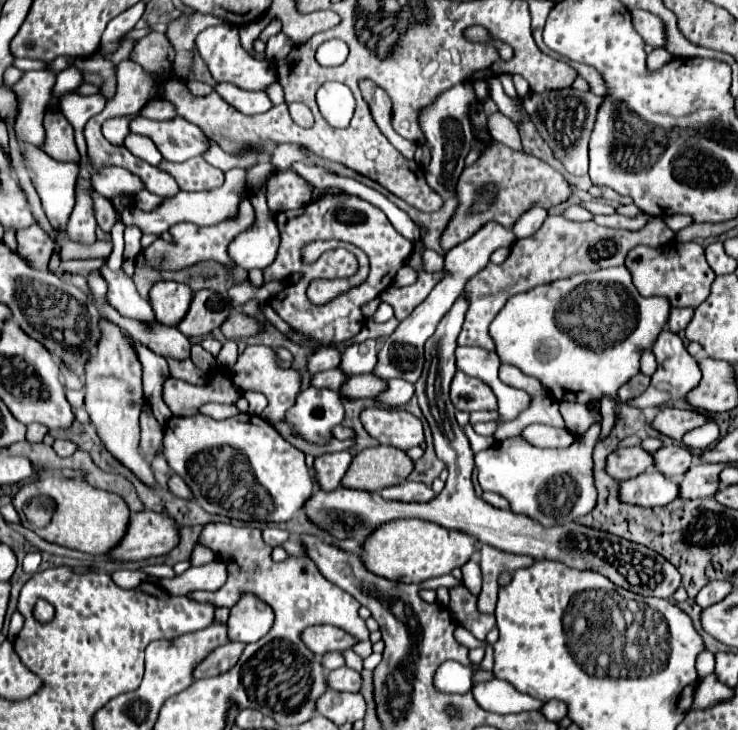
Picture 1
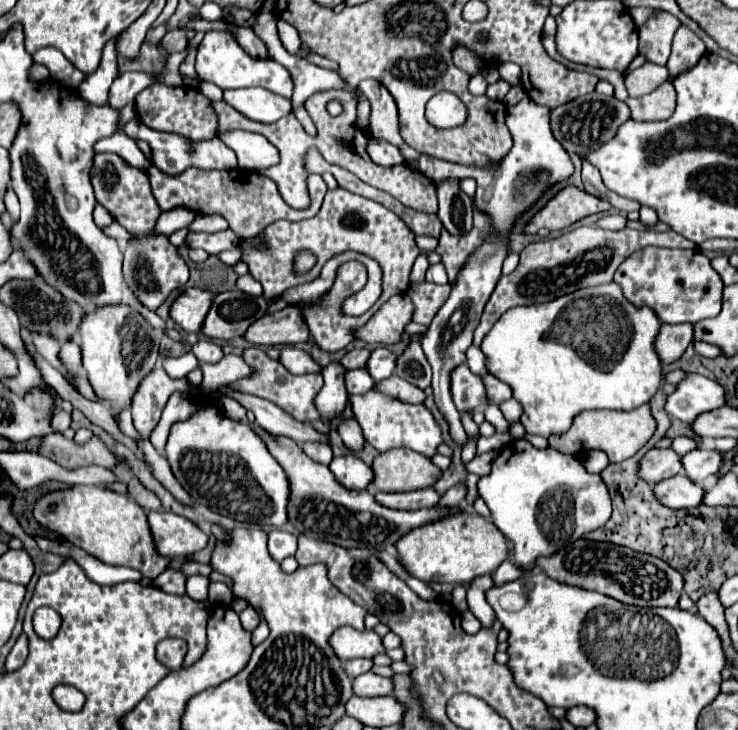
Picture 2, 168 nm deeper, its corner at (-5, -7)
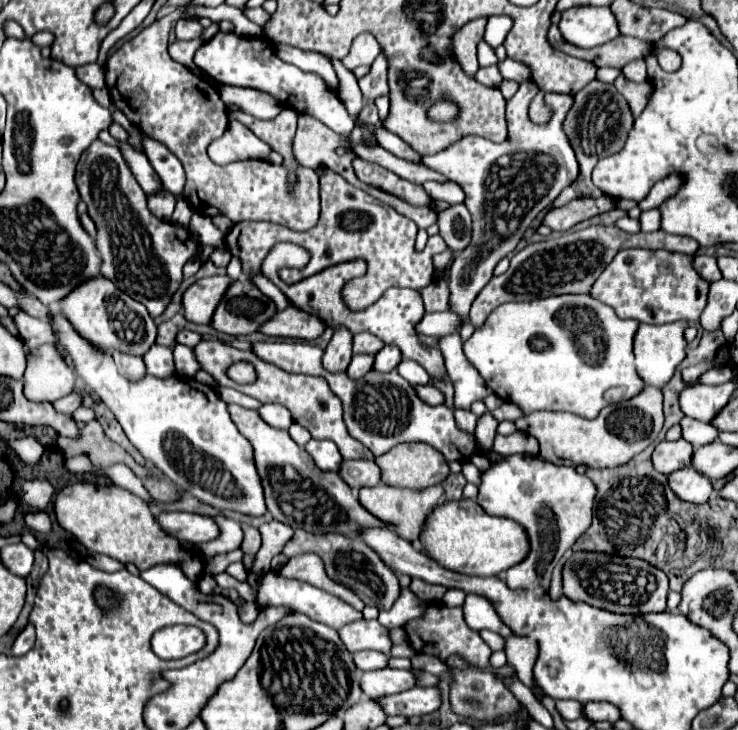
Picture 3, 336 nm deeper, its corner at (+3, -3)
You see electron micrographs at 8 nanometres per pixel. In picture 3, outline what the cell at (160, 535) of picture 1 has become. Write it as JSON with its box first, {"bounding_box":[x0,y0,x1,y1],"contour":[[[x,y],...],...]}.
{"bounding_box":[156,510,220,544],"contour":[[[166,510],[166,512],[160,512],[156,518],[166,532],[190,544],[204,544],[204,542],[218,538],[220,534],[220,528],[212,516]]]}

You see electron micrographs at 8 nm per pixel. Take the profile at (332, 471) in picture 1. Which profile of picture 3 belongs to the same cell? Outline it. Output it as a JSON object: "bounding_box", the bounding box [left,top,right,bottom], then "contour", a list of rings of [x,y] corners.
{"bounding_box":[340,460,380,490],"contour":[[[344,460],[340,476],[350,488],[358,490],[362,486],[376,486],[380,482],[380,468],[368,460]]]}

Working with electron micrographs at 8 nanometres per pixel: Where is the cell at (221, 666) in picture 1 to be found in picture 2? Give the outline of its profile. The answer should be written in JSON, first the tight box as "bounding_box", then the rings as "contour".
{"bounding_box":[252,615,270,646],"contour":[[[260,615],[260,620],[262,623],[259,624],[259,626],[252,632],[252,646],[258,646],[266,636],[269,636],[270,629],[268,627],[268,624],[266,623],[264,617]]]}

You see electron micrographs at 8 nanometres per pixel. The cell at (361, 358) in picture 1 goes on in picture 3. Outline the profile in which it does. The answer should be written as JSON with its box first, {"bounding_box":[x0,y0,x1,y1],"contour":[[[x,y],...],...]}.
{"bounding_box":[374,346,402,372],"contour":[[[386,346],[384,350],[380,350],[380,354],[376,354],[374,370],[378,370],[378,372],[390,372],[390,370],[394,370],[400,362],[402,362],[402,352],[400,352],[400,348],[396,348],[396,346]]]}

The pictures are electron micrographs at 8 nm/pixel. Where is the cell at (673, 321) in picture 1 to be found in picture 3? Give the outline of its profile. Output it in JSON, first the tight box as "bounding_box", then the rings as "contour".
{"bounding_box":[634,322,686,388],"contour":[[[684,322],[662,324],[662,326],[652,326],[652,324],[638,326],[638,332],[634,336],[634,366],[636,366],[638,376],[644,380],[644,384],[664,388],[664,384],[670,382],[676,366],[686,358],[684,328],[686,328]]]}

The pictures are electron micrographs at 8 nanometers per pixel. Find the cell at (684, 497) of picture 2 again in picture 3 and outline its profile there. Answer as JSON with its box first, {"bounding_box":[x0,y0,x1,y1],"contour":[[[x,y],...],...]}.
{"bounding_box":[670,466,714,504],"contour":[[[692,466],[670,474],[670,488],[678,496],[682,496],[682,500],[688,500],[694,504],[704,504],[714,490],[710,480],[698,470],[694,470]]]}

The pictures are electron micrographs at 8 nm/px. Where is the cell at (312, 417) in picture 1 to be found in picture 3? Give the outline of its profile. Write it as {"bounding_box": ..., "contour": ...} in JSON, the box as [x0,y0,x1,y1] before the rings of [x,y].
{"bounding_box":[324,326,352,372],"contour":[[[344,326],[334,328],[334,336],[324,352],[324,366],[330,372],[342,372],[352,360],[352,332]]]}

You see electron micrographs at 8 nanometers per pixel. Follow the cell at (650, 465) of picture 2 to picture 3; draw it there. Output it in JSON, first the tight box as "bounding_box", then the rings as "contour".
{"bounding_box":[652,440,692,474],"contour":[[[676,440],[676,442],[660,442],[652,454],[652,462],[656,464],[656,470],[664,472],[664,474],[672,474],[680,468],[690,466],[692,462],[692,444],[686,440]]]}

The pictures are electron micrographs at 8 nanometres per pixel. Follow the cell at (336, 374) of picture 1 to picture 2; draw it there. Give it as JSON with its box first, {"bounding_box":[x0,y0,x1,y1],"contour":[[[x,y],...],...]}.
{"bounding_box":[344,368,374,396],"contour":[[[366,368],[348,370],[344,380],[346,380],[346,390],[348,390],[350,396],[354,396],[354,394],[364,394],[364,392],[368,392],[368,390],[374,386],[374,382],[372,382],[372,378],[368,376]]]}

